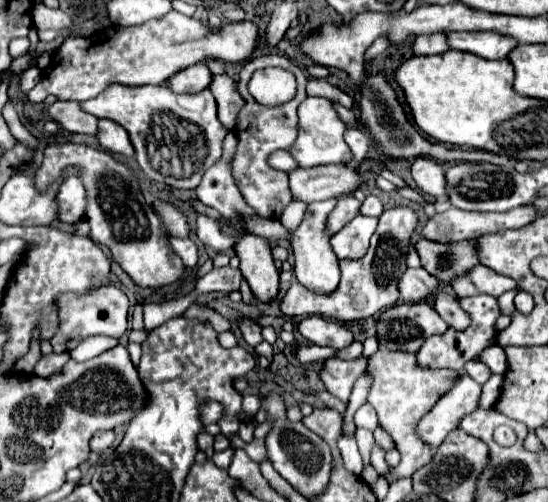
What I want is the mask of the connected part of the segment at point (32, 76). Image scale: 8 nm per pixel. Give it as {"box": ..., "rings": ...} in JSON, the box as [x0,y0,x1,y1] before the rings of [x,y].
{"box":[22,67,42,93],"rings":[[[30,67],[28,71],[24,71],[24,75],[22,75],[22,91],[24,93],[30,91],[40,81],[40,77],[42,77],[42,71],[38,67]]]}

